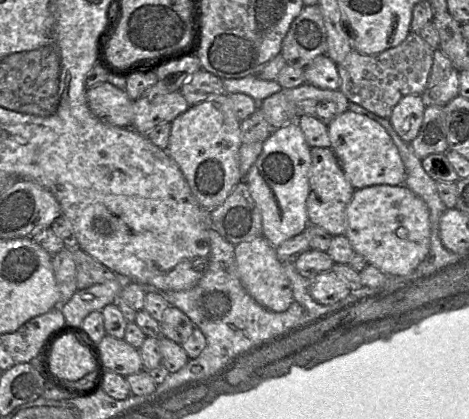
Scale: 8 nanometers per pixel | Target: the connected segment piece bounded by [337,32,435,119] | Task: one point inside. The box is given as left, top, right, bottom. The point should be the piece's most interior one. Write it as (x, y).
(377, 82)

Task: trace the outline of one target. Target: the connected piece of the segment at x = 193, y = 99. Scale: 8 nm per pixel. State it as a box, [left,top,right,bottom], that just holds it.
[179,69,225,106]

